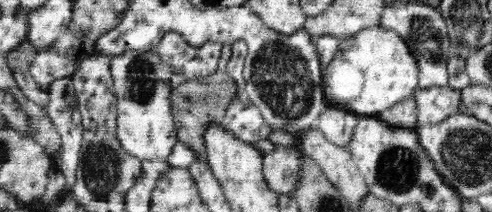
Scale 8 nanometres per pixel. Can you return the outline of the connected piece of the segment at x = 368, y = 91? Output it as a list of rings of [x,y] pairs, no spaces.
[[[371,26],[346,39],[340,39],[339,52],[328,69],[324,69],[324,87],[328,102],[339,105],[359,116],[374,116],[413,96],[420,86],[420,66],[414,46],[408,44],[400,33]]]

